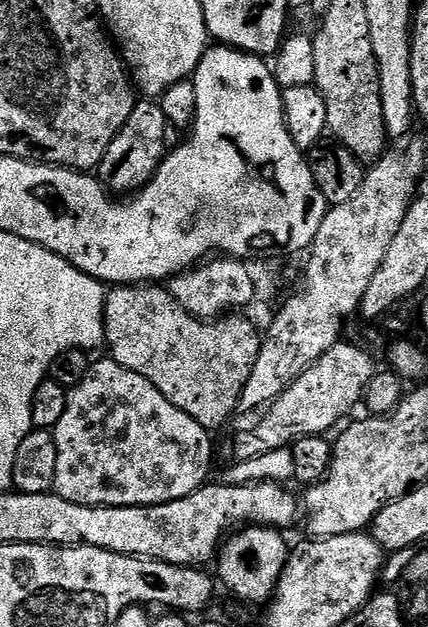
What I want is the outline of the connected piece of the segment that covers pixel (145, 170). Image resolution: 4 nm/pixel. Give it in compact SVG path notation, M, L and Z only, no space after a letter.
M153 100L138 101L137 107L127 116L127 124L119 128L115 140L107 148L95 174L106 191L113 196L129 196L141 189L153 178L157 165L165 159L165 130L167 123L160 105Z

